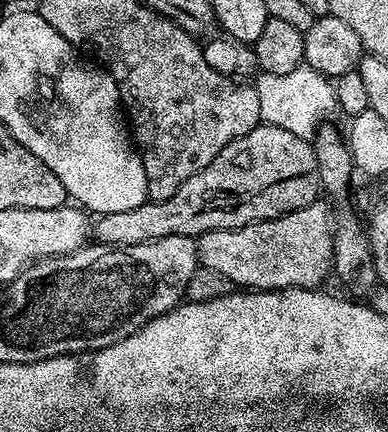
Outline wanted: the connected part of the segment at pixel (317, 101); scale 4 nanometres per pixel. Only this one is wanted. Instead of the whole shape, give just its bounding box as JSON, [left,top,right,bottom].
[256,63,338,141]

